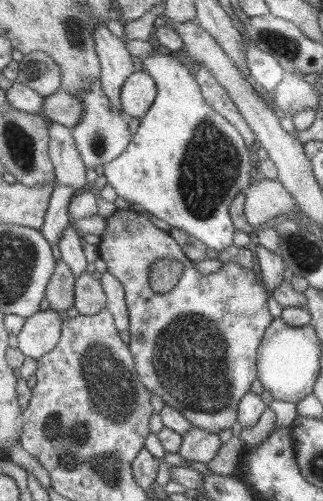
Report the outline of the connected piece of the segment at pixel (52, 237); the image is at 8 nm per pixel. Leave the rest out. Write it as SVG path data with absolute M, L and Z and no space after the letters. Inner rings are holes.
M56 183L53 187L49 207L40 230L49 243L56 245L63 236L64 228L73 223L67 210L71 197L78 192L77 189L60 183Z

